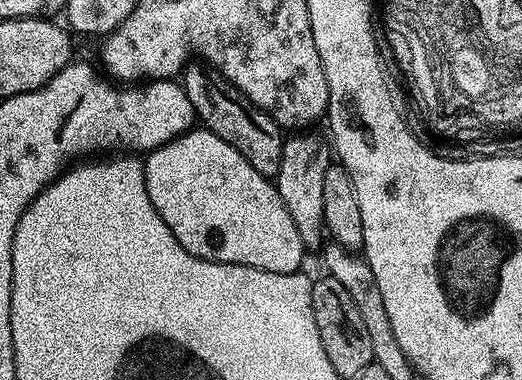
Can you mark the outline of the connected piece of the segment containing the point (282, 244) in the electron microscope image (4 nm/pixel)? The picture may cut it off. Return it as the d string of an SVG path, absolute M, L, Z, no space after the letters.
M193 128L185 134L179 134L165 146L159 146L143 159L146 192L150 196L150 204L162 216L166 228L195 258L205 258L211 262L226 264L242 264L250 268L258 268L266 272L282 272L294 274L301 269L306 247L302 236L298 236L298 228L294 228L294 220L290 220L290 212L280 199L275 185L262 177L252 165L222 136L207 128Z

